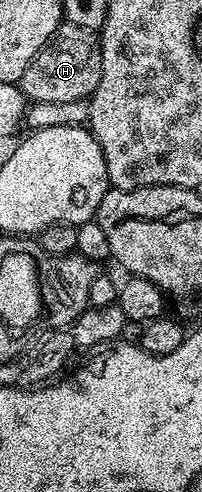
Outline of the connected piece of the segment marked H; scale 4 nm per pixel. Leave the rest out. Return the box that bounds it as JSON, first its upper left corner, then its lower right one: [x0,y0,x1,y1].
[18,22,101,103]

